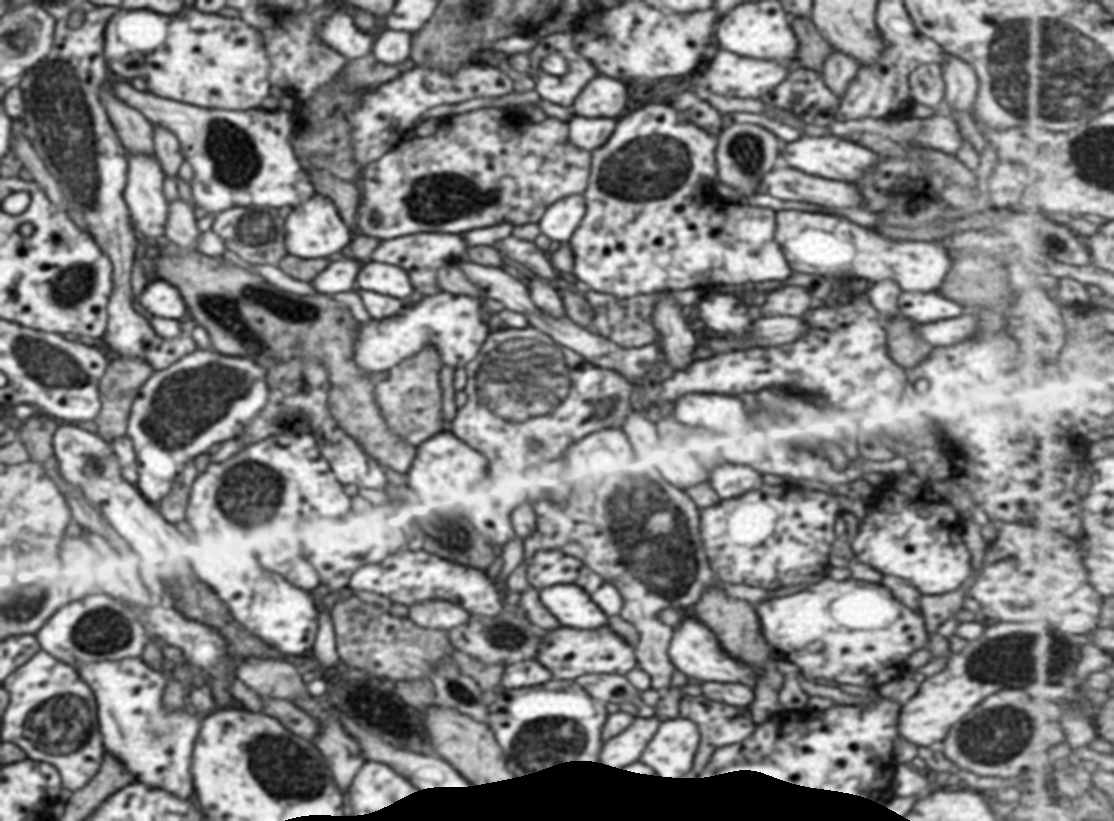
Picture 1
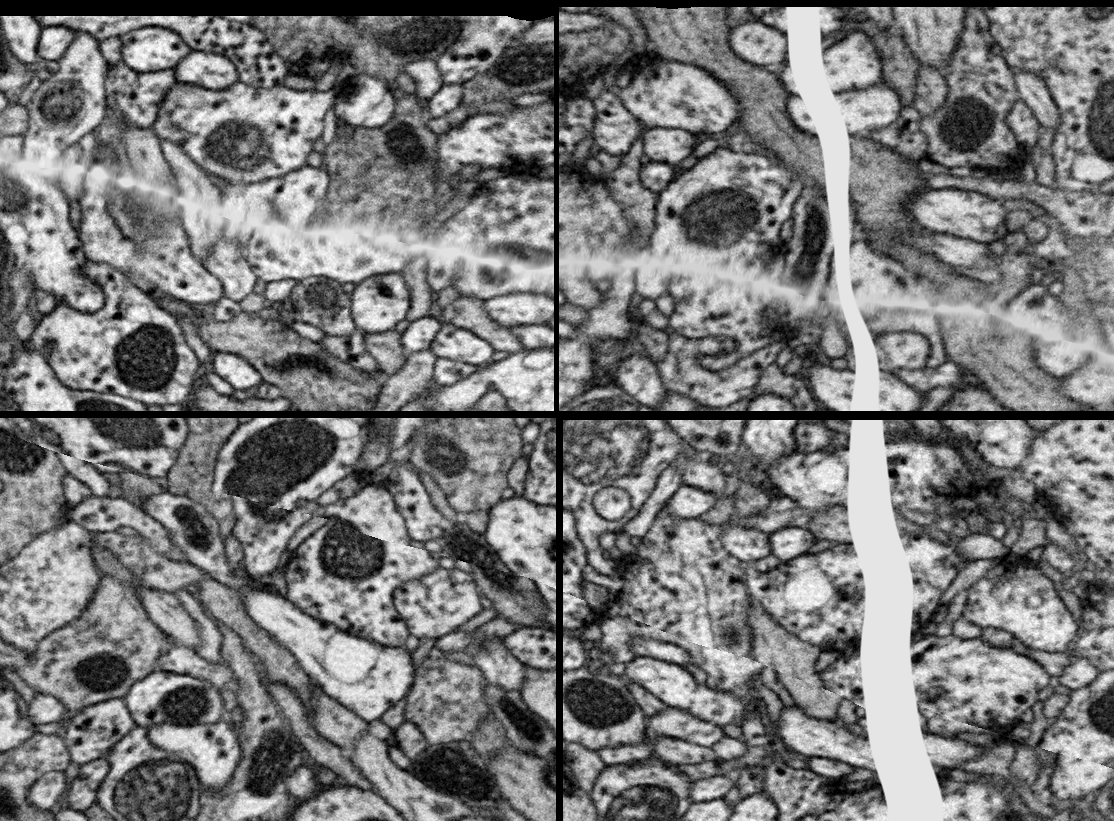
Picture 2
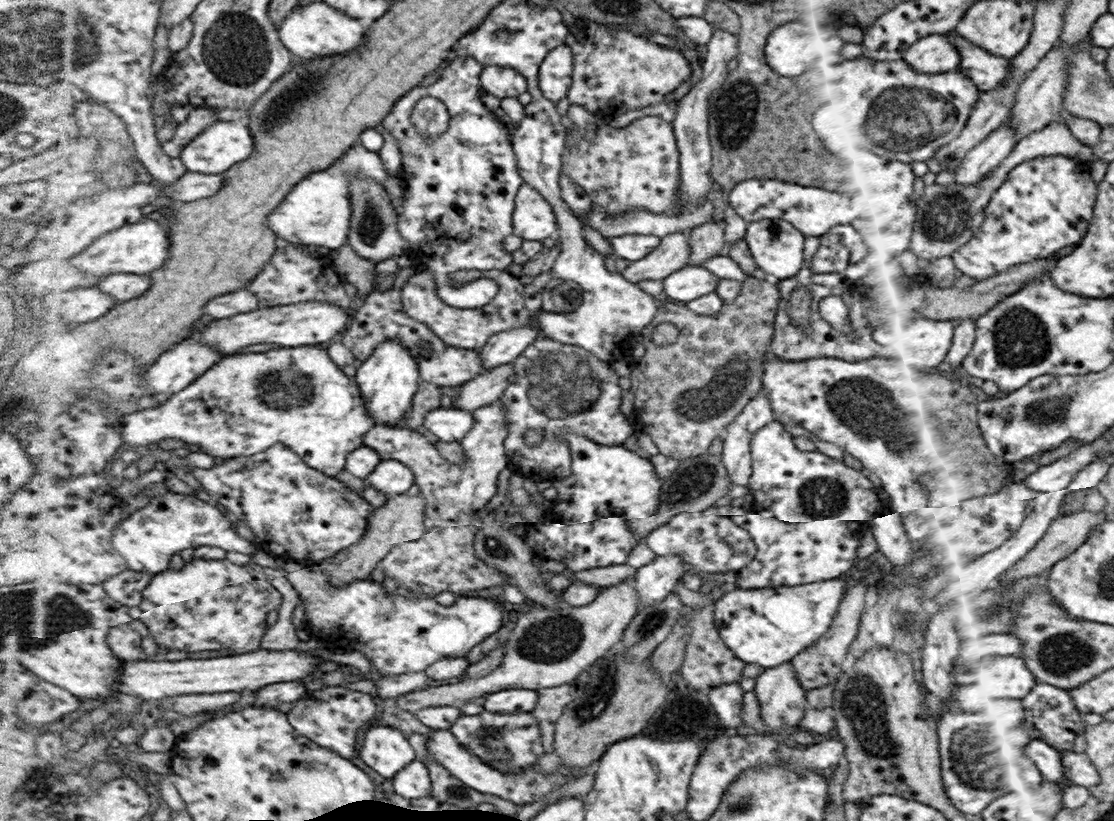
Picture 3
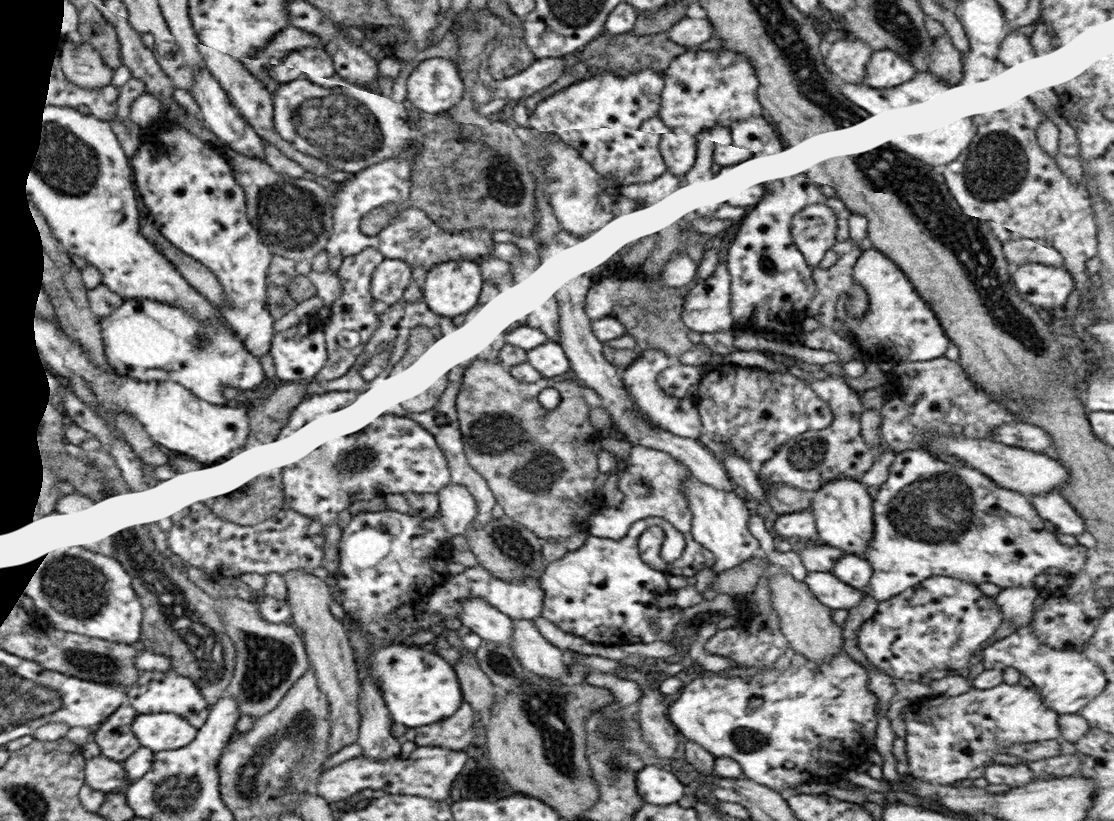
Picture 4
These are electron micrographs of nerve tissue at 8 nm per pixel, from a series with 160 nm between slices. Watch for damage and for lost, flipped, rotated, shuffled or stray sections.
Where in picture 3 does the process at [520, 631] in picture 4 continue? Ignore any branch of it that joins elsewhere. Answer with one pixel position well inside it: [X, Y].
[549, 647]

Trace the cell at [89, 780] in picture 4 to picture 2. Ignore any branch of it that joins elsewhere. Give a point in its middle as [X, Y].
[44, 793]

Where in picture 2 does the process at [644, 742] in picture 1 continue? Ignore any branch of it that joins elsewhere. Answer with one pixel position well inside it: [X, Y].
[703, 820]

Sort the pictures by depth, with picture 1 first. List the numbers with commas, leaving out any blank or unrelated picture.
1, 2, 3, 4

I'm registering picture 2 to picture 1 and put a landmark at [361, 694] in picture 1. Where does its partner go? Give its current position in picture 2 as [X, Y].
[447, 762]

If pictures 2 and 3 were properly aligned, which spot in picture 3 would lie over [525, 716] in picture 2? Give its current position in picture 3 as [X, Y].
[612, 657]

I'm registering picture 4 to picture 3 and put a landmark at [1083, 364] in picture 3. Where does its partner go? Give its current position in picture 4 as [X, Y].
[141, 362]

